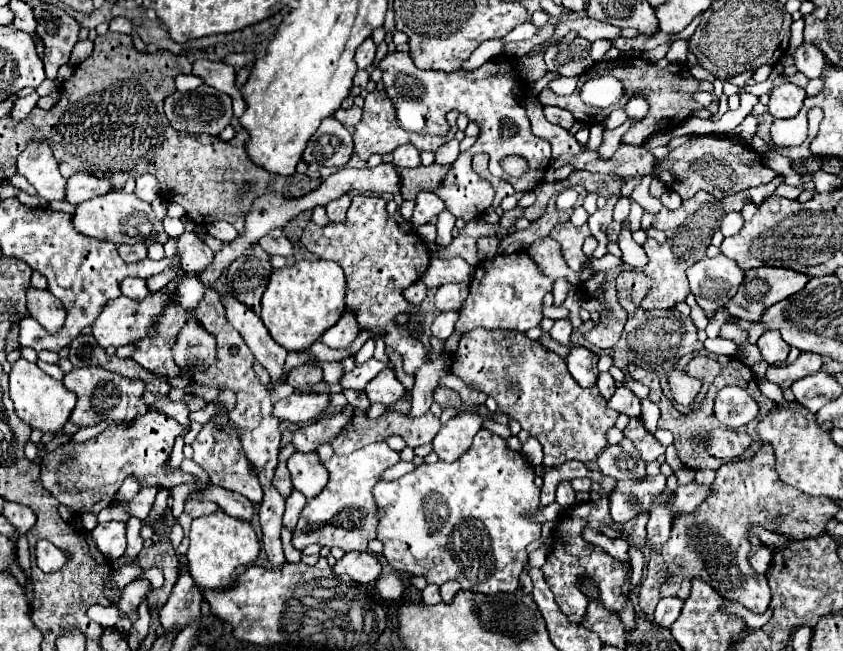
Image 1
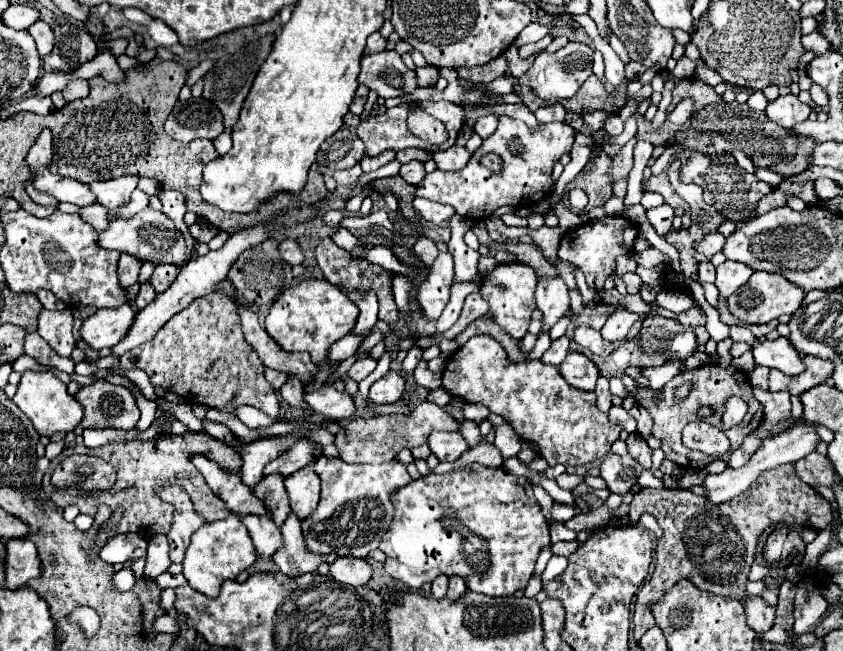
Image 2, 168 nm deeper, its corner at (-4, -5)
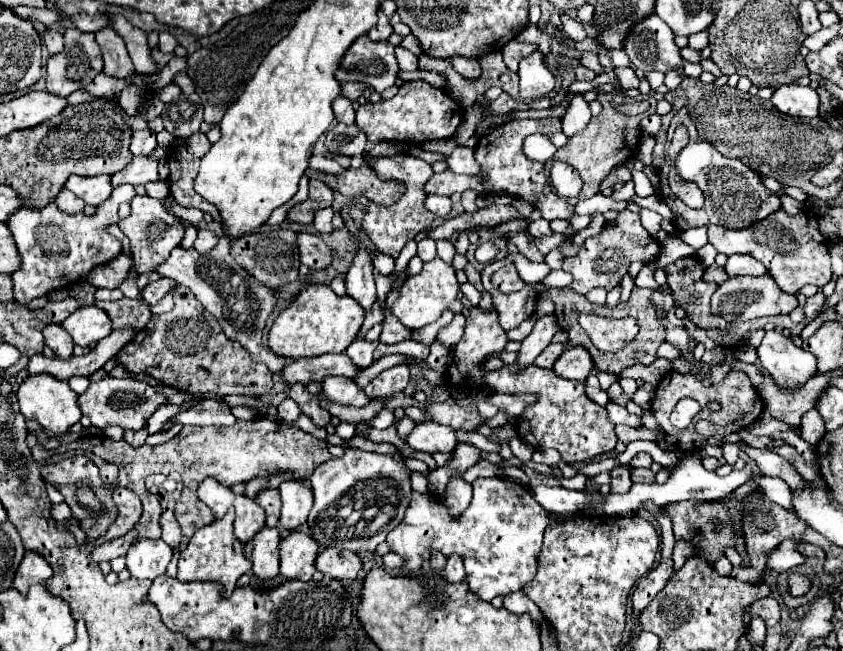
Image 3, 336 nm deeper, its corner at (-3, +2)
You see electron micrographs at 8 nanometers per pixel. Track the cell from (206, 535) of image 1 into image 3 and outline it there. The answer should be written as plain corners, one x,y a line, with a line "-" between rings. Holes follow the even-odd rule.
227,513
223,519
199,529
187,549
181,551
179,565
177,565
177,579
179,581
217,581
225,589
225,597
233,593
241,575
251,571
251,561
243,555
243,545
239,545
233,533
233,517
235,513

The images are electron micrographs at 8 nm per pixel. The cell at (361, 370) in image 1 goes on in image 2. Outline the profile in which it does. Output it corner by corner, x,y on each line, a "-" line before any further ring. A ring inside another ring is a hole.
374,358
356,360
356,362
354,362
354,366
348,370
348,378
352,378
352,380
360,382
360,380
364,380
370,372
374,372
374,368
376,368
376,360
374,360

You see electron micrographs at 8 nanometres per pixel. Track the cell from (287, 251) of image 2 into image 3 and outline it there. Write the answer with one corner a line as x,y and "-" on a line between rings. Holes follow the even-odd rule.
299,233
299,255
301,263
313,271
325,269
333,261
333,251
323,243
323,239
309,233

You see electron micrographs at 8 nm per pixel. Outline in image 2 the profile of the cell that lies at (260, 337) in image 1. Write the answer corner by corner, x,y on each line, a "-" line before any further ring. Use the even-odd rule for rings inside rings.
290,376
290,378
286,380
286,384
280,388
280,394
282,394
282,398
284,398
290,406
296,406
296,408
304,408
304,410
306,410
304,398
302,398
302,394
304,394
304,384
302,384
296,376

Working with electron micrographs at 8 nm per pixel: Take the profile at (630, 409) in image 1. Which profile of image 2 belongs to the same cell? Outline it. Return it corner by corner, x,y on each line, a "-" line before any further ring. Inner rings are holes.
612,406
608,412
608,418
610,418
610,422
620,424
624,430
636,432
636,420
628,414
628,410
624,406

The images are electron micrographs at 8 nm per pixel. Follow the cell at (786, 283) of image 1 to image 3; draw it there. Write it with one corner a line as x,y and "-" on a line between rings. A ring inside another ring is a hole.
771,275
763,277
729,277
725,283
717,287
711,297
711,313
719,315
727,321
749,321
757,317
791,313
797,307
797,297
781,291

